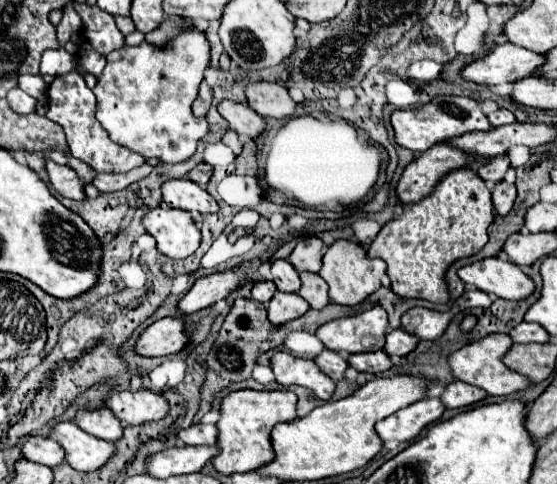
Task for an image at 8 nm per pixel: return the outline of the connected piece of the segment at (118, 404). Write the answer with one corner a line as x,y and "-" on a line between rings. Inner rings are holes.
149,389
131,391
109,391
105,397
105,407
109,407
123,425
139,425
145,421
157,421
167,415
169,403

